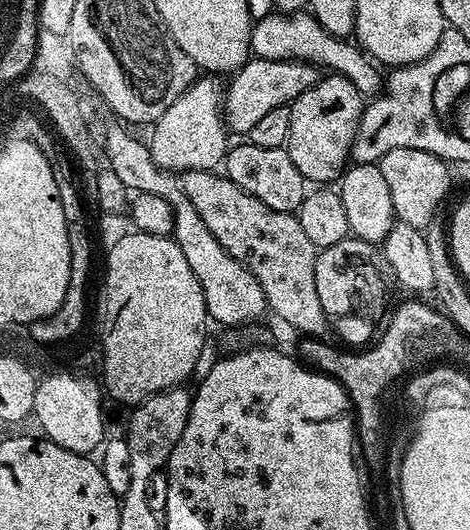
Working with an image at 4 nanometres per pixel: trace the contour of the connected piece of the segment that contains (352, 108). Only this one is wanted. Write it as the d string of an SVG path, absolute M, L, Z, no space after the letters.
M329 73L318 78L307 93L303 93L289 104L291 113L291 133L287 150L295 169L313 185L329 185L340 180L351 159L353 142L356 139L357 126L360 123L363 108L363 93L351 85L347 77Z

